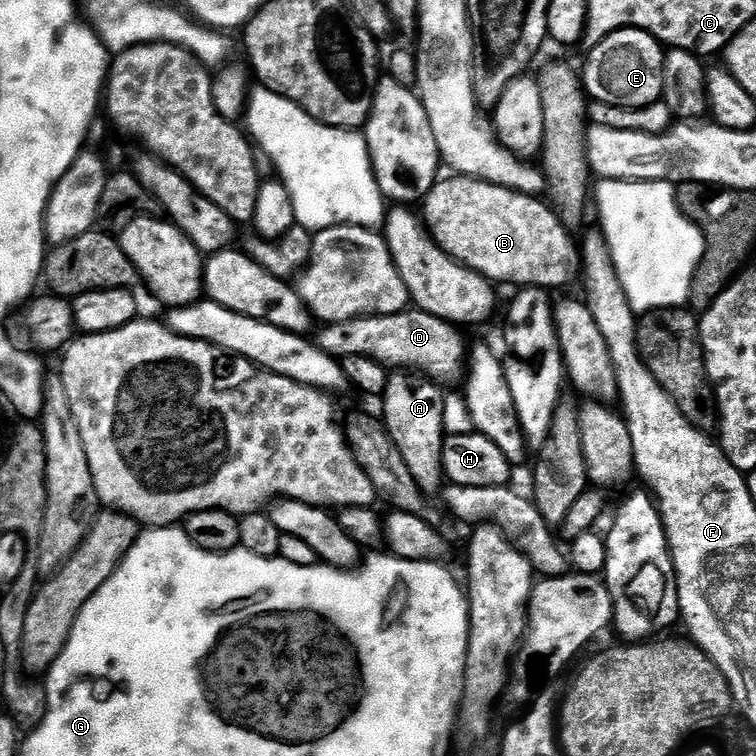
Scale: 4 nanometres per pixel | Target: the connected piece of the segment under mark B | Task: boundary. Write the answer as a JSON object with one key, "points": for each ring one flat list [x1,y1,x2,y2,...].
{"points":[[453,175,453,180,441,179,426,197,428,203,427,223,437,243,449,256,461,264,473,268,493,282,505,280,515,286,534,288,564,288,581,279,582,252,572,241,573,233,561,219,561,214,551,203,543,204,535,195,528,195,502,185,490,184,472,176]]}

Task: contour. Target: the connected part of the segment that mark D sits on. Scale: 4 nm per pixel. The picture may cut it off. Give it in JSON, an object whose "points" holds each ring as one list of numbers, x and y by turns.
{"points":[[405,310,385,316,358,316,337,324,324,324,318,343,321,350,337,358,348,355,371,356,385,366,421,370,423,373,441,378,440,376,454,375,466,364,464,340,456,328,459,327,455,323,438,318,429,312]]}

